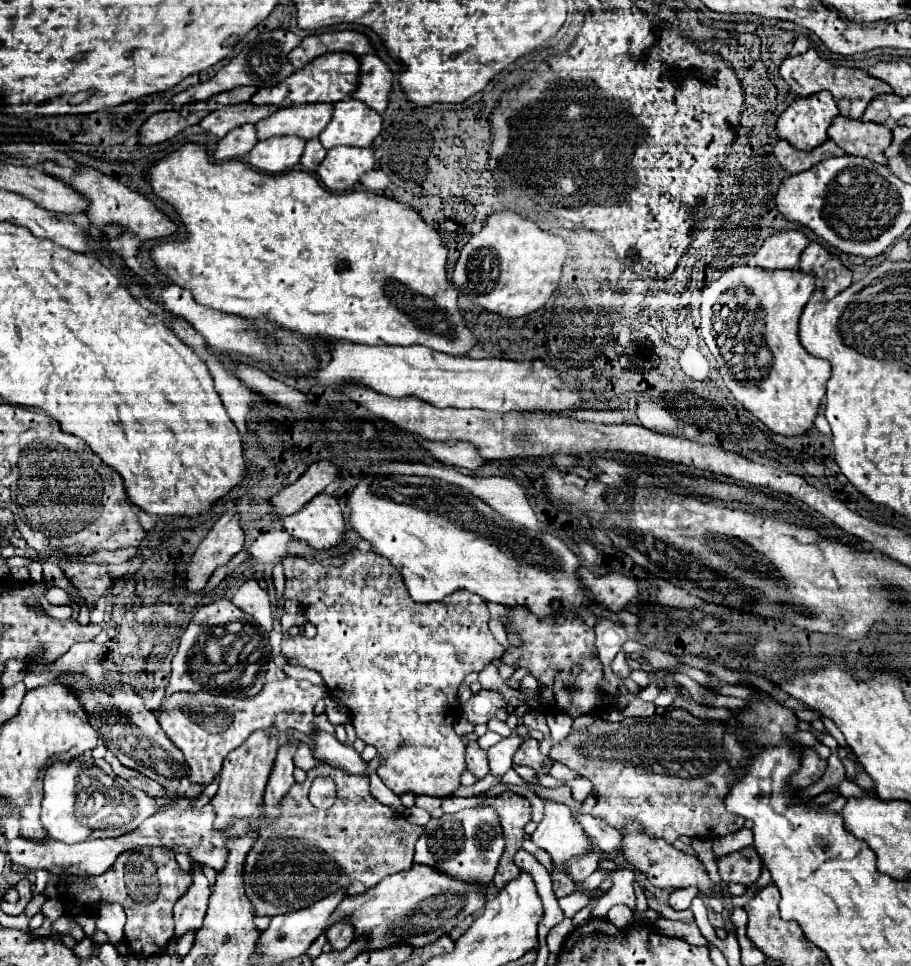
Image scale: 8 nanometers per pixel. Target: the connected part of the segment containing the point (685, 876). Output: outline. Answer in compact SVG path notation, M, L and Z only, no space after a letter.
M627 819L627 823L623 825L623 833L621 833L621 853L623 859L637 871L645 873L647 879L661 889L681 889L681 887L689 887L695 885L699 887L699 891L703 895L707 895L711 891L711 881L709 875L705 871L705 867L699 863L699 859L695 855L683 853L677 847L673 847L671 843L663 841L663 839L653 839L645 833L643 823L635 821L635 819Z

